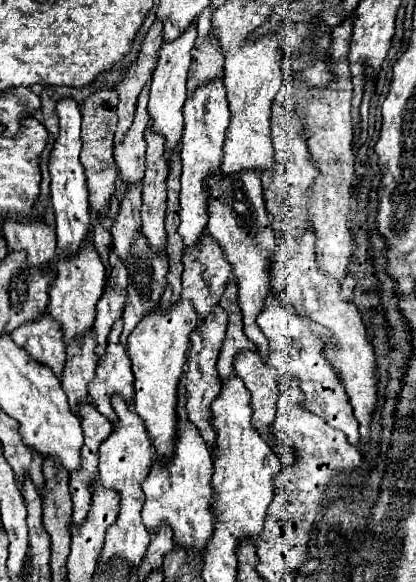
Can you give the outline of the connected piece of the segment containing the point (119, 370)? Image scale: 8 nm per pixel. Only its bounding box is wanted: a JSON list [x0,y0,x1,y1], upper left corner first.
[88,320,134,424]

